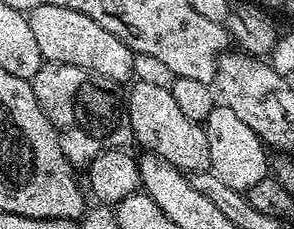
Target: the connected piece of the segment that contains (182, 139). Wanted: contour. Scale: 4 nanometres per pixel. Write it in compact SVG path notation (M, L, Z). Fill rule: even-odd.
M137 81L131 82L129 87L130 96L127 94L124 102L132 125L133 142L139 143L143 152L158 155L180 172L210 170L212 152L208 149L205 126L189 119L176 106L170 89L159 89L156 85L144 85Z

